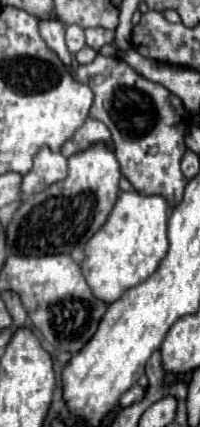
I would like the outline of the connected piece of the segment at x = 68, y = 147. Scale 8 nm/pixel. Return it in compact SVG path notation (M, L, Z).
M87 118L83 122L83 126L63 144L61 154L63 156L71 156L75 152L81 152L83 148L87 148L93 142L107 142L107 144L111 144L111 134L107 132L107 126L103 122Z

